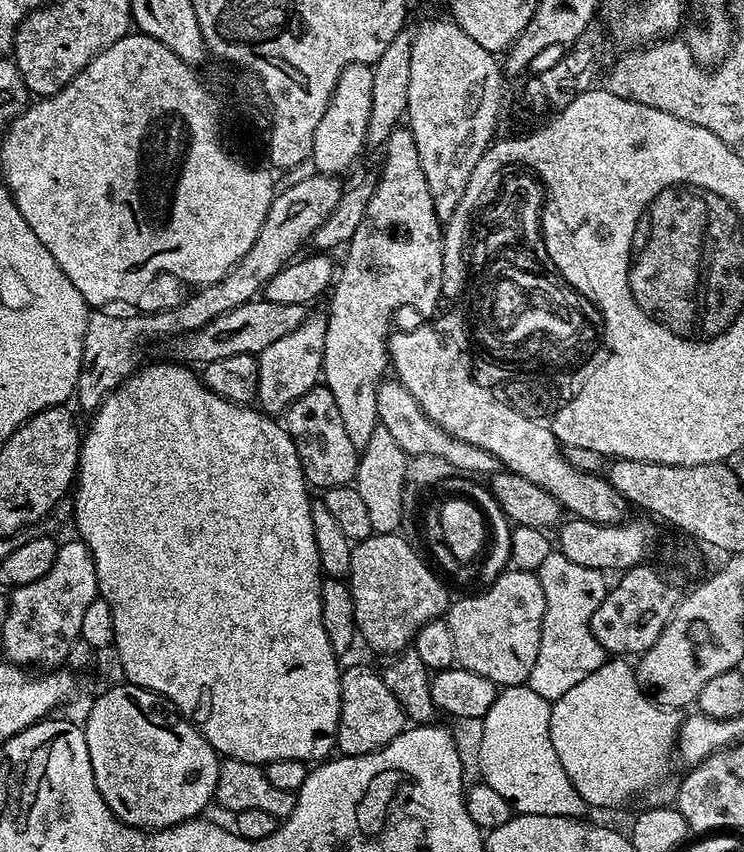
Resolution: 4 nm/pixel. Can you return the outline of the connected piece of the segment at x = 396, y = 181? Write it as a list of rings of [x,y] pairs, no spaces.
[[[397,126],[390,134],[388,141],[382,145],[384,152],[384,169],[380,172],[380,180],[375,181],[376,189],[370,198],[370,206],[366,206],[366,214],[362,218],[362,226],[354,230],[354,238],[349,240],[346,245],[348,253],[344,256],[344,265],[341,263],[338,268],[338,275],[334,280],[334,287],[331,289],[330,297],[332,301],[326,307],[328,325],[326,326],[326,350],[324,351],[324,367],[322,369],[323,383],[334,394],[334,402],[338,406],[338,414],[342,414],[342,426],[354,442],[357,450],[364,448],[366,442],[370,442],[370,437],[374,435],[374,430],[380,423],[378,418],[378,390],[376,385],[385,379],[386,373],[390,368],[388,358],[388,338],[393,331],[392,315],[399,308],[417,308],[420,312],[432,312],[436,307],[440,308],[442,304],[442,254],[443,238],[442,222],[434,214],[434,198],[430,198],[430,186],[426,186],[426,174],[422,174],[422,162],[418,162],[418,146],[414,146],[414,134],[406,126]]]

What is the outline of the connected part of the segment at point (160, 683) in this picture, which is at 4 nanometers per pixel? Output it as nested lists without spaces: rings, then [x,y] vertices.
[[[180,362],[171,363],[148,365],[145,363],[143,366],[137,367],[136,371],[131,376],[126,377],[102,401],[100,407],[91,413],[92,421],[88,424],[88,432],[86,428],[80,442],[80,466],[74,481],[74,495],[71,497],[72,520],[74,525],[76,524],[75,535],[86,545],[94,558],[96,590],[99,599],[106,601],[114,614],[114,634],[116,635],[114,653],[116,652],[117,658],[120,659],[120,668],[124,671],[123,679],[134,686],[155,692],[157,696],[167,701],[185,720],[190,720],[196,725],[196,729],[200,731],[202,738],[206,738],[206,742],[210,742],[210,746],[221,757],[261,766],[270,762],[278,762],[282,758],[294,758],[305,762],[323,761],[325,758],[331,757],[336,748],[338,718],[340,717],[340,674],[342,668],[341,665],[336,665],[338,654],[330,646],[330,638],[326,638],[326,626],[322,626],[322,598],[320,597],[322,573],[320,571],[320,559],[318,558],[318,542],[314,542],[314,522],[312,521],[314,500],[313,497],[308,497],[310,485],[304,479],[304,471],[300,465],[296,444],[292,440],[292,435],[288,433],[287,427],[281,421],[280,424],[276,421],[279,419],[273,418],[255,407],[235,404],[218,394],[214,394],[207,388],[203,379],[197,373],[196,376],[192,373],[195,371],[191,367]]]

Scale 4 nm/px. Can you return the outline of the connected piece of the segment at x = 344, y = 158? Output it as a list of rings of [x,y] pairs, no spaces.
[[[351,64],[342,70],[342,74],[338,74],[330,106],[326,106],[326,114],[322,114],[318,130],[314,130],[310,164],[311,167],[316,167],[313,169],[317,173],[340,178],[343,177],[343,172],[348,172],[355,166],[356,159],[363,154],[368,144],[370,101],[373,91],[374,74],[370,64]]]

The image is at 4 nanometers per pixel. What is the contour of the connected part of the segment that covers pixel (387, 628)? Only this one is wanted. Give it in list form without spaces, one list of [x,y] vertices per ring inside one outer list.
[[[377,532],[353,547],[346,583],[354,598],[354,618],[359,639],[365,640],[374,651],[387,654],[403,652],[410,642],[415,641],[416,632],[422,625],[439,620],[447,613],[450,595],[444,589],[443,582],[428,569],[429,561],[425,560],[396,532]]]

